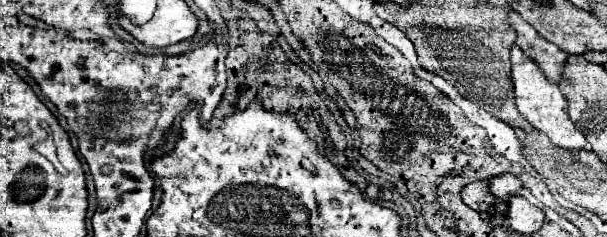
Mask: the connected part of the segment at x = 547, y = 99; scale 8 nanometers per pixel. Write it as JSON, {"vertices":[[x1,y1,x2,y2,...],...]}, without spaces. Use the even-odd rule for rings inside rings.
{"vertices":[[517,45,511,47,511,77,515,85,515,99,519,113,541,133,545,133,553,145,565,147,565,149,587,149,587,139,583,133,573,125,573,121,567,117,567,101,559,89,559,85,547,81,545,73,527,57]]}

